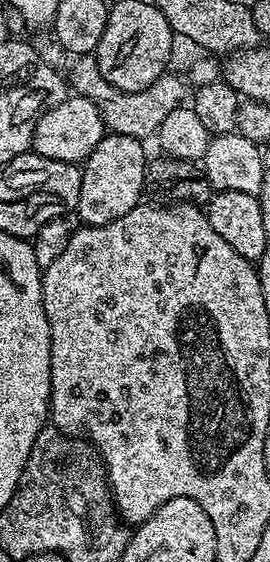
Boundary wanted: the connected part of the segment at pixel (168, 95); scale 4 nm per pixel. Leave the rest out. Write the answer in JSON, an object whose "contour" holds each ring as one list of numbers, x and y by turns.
{"contour":[[93,54,80,55,74,62,77,63,73,66,72,89,74,86,77,89,74,91,80,97,91,99,99,107,105,121,106,131,142,140,152,139,156,135,159,124,163,124,163,119,170,112,175,112,175,108,186,101,187,83,180,74,166,72,159,80,155,80,155,84,151,84,143,92,123,92,107,84,107,80,103,80,99,72,99,64]]}

